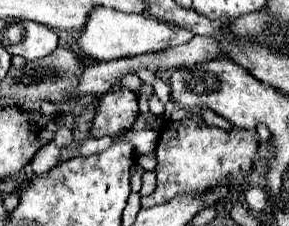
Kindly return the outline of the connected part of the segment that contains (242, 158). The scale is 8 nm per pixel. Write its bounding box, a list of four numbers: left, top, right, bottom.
[142,119,256,207]

